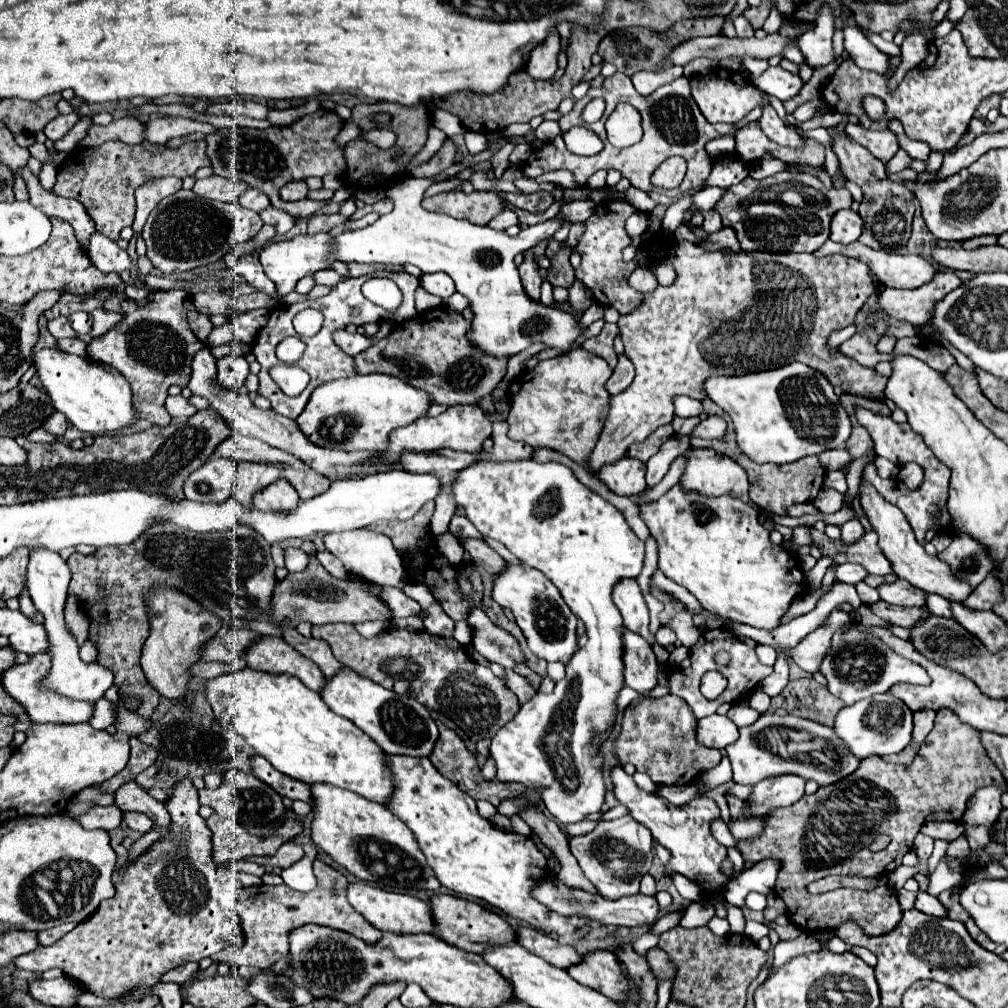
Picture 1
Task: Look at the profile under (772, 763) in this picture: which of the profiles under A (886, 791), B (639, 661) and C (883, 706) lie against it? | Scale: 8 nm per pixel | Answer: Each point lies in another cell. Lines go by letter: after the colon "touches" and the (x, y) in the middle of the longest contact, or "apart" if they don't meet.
A: touches (836, 782)
B: apart
C: touches (835, 732)

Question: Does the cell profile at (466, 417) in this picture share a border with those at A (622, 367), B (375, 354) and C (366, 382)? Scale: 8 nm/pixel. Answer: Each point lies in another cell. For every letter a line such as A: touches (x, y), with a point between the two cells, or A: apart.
A: apart
B: touches (462, 404)
C: touches (401, 427)

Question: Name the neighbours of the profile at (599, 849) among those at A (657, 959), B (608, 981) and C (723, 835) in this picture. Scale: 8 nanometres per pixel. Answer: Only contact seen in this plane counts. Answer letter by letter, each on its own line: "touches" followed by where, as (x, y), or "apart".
A: apart
B: apart
C: apart

